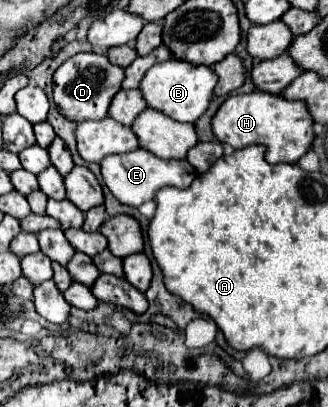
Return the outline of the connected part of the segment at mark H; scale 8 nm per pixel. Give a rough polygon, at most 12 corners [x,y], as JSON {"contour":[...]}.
{"contour":[[232,94],[212,118],[222,144],[266,146],[266,162],[310,150],[304,102]]}

